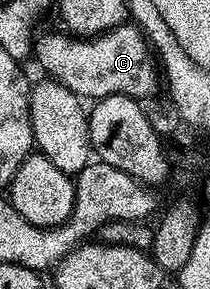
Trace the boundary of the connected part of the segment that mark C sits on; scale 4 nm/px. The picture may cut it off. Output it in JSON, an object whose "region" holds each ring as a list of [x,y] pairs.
{"region":[[[126,22],[118,28],[113,28],[109,32],[104,32],[102,36],[91,36],[82,38],[70,34],[68,31],[45,32],[36,37],[32,43],[32,55],[36,58],[37,64],[42,68],[44,75],[50,80],[58,80],[67,90],[71,90],[76,96],[84,98],[89,102],[96,102],[114,96],[123,94],[130,96],[132,100],[142,102],[148,101],[148,96],[153,96],[157,92],[157,87],[161,88],[163,76],[159,71],[158,61],[147,43],[146,35],[136,23]]]}

